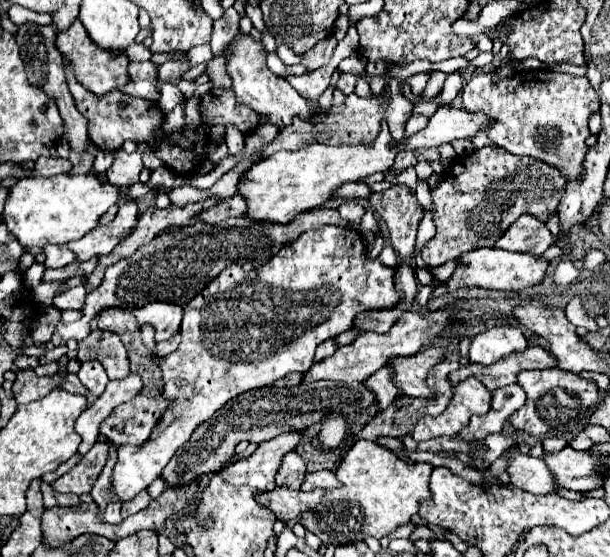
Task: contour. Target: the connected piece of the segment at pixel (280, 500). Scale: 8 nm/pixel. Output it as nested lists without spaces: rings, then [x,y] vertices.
[[[275,487],[273,491],[261,491],[255,499],[259,501],[259,505],[273,511],[279,521],[289,521],[289,519],[297,519],[303,511],[317,507],[323,495],[325,491],[319,487],[309,493]]]

